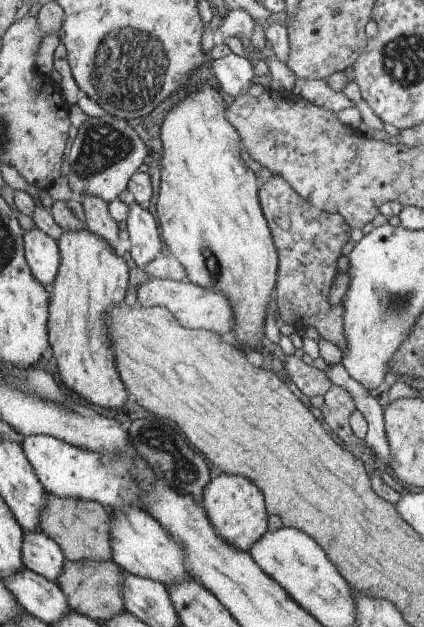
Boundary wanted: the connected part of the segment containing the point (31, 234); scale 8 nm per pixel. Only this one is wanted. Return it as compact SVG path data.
M34 227L24 234L24 248L27 253L27 264L31 266L36 280L44 286L51 287L62 263L58 242Z

